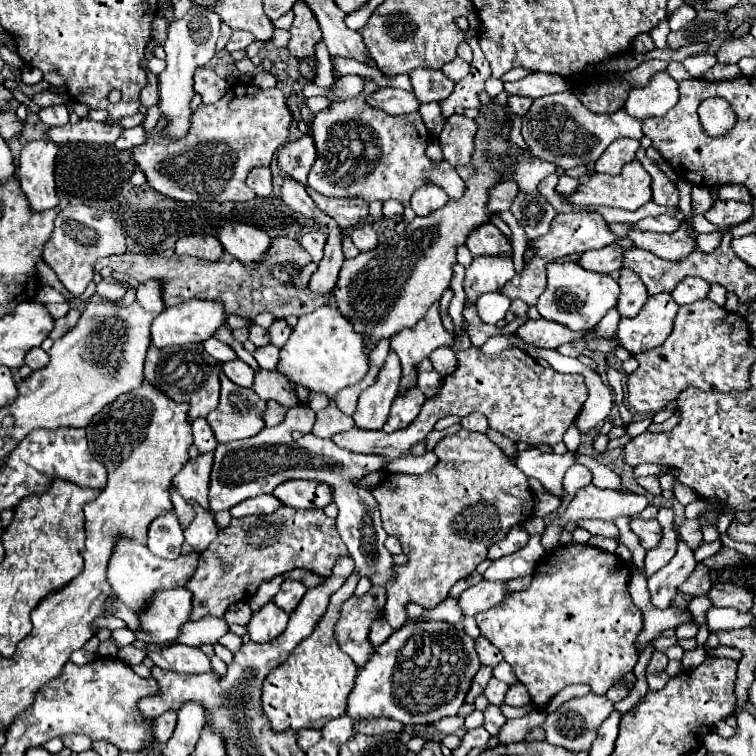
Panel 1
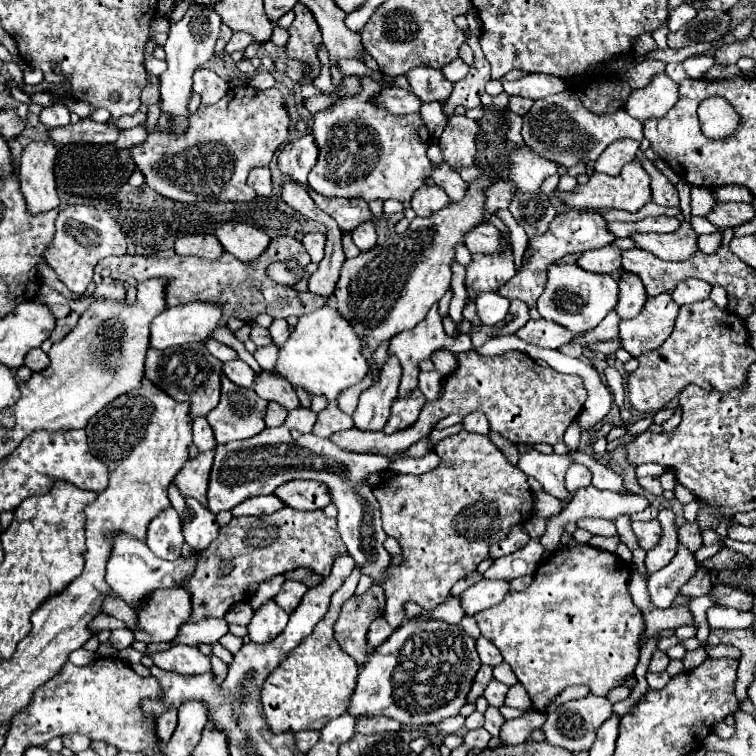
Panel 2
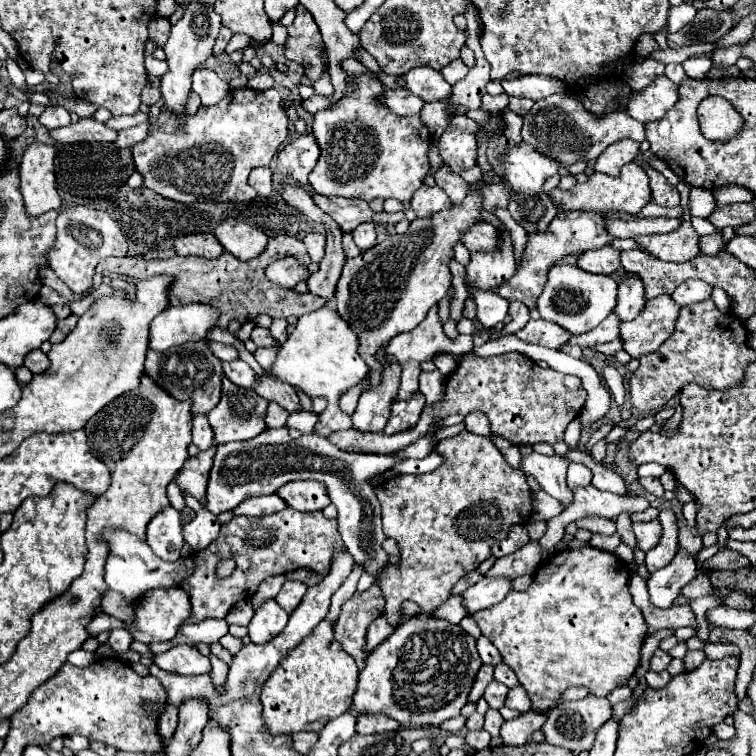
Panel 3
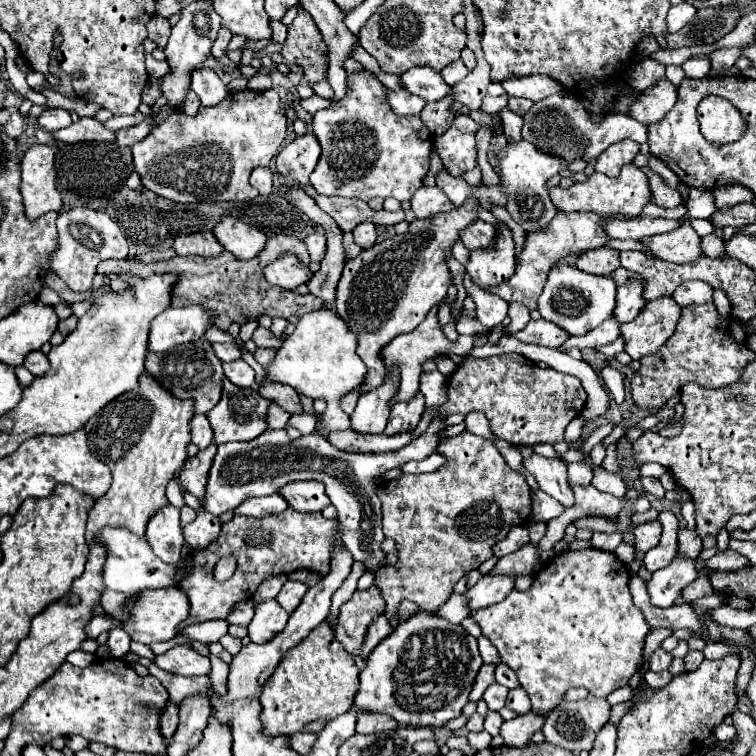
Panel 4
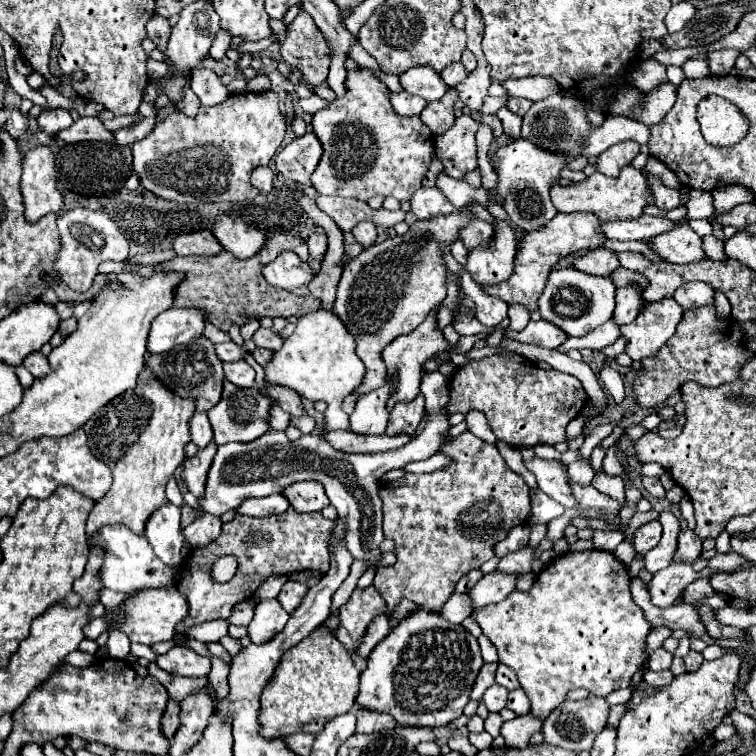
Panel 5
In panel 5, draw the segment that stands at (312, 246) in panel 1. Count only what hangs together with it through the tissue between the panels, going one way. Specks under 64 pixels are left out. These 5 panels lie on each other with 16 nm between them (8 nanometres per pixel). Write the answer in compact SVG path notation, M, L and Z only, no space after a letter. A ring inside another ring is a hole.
M312 234L304 240L308 244L308 252L310 252L310 258L312 260L322 260L324 254L326 254L326 248L328 248L328 240L326 240L326 234Z

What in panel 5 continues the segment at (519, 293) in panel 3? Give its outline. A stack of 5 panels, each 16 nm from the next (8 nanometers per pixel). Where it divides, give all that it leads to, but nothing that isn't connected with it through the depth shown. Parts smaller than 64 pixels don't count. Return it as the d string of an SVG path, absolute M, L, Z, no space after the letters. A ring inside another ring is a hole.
M558 212L552 218L552 222L548 222L548 226L544 226L542 230L524 232L522 248L516 254L516 262L514 262L514 274L502 284L488 286L484 290L492 296L502 298L508 304L518 302L518 304L524 304L528 310L536 310L538 298L546 286L548 274L558 264L560 258L574 254L578 250L584 250L584 248L600 248L608 240L604 232L600 232L600 226L602 226L600 220L596 220L596 216L592 216L590 212L572 212L572 214Z

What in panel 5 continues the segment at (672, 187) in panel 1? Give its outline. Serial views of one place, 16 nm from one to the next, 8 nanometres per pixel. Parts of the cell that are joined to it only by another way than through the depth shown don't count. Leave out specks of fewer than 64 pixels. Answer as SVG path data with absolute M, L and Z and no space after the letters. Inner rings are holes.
M656 176L648 178L650 180L650 190L654 196L654 204L658 204L664 210L672 210L680 206L680 192L674 188L664 188L662 180L656 180Z

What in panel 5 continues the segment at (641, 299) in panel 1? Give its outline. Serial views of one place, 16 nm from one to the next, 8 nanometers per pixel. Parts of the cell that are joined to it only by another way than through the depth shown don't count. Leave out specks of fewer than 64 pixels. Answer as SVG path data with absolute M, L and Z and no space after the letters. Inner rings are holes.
M628 284L628 288L618 288L616 292L616 310L614 310L614 320L622 326L632 322L640 310L644 308L644 298L640 288L636 284Z

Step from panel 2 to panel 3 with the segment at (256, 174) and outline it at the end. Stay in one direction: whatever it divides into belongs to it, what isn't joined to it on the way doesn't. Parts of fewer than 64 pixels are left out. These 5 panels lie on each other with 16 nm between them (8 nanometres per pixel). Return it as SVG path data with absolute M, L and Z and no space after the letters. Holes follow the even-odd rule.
M254 168L248 176L248 184L258 192L258 196L270 196L270 192L272 192L270 168Z

